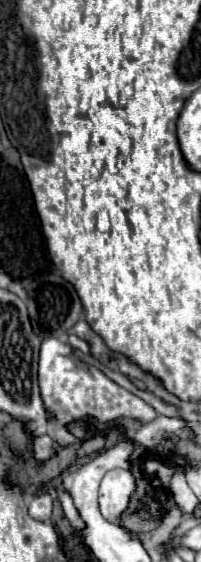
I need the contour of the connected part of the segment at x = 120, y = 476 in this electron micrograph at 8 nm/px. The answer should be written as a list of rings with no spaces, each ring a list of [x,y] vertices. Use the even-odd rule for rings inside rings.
[[[112,469],[100,483],[98,505],[104,519],[118,523],[122,511],[126,511],[128,499],[134,493],[134,477],[124,469]]]

